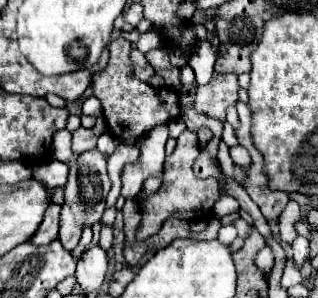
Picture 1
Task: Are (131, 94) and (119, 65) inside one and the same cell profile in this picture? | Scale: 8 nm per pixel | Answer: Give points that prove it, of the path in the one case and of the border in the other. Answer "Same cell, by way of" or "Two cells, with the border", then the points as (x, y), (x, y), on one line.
Same cell, by way of (123, 82)

